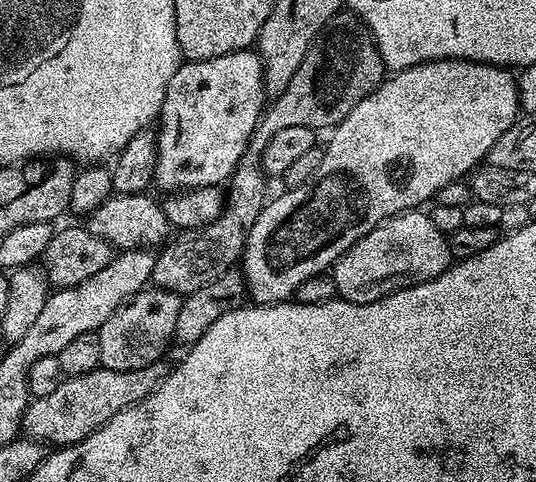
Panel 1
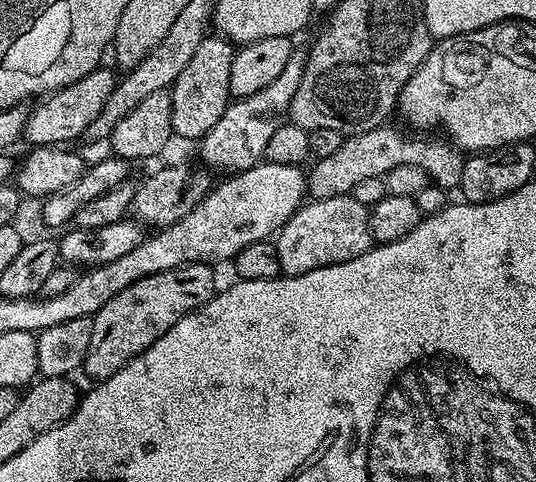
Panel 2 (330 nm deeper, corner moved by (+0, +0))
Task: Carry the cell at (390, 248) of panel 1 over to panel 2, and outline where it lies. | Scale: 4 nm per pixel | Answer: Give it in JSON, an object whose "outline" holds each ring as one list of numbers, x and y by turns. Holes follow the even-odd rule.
{"outline":[[351,194,338,198,309,199,301,204,274,236,281,273,301,276,322,266,334,266,338,262,358,258,358,254,374,244,368,221,369,211,368,206,356,201]]}

